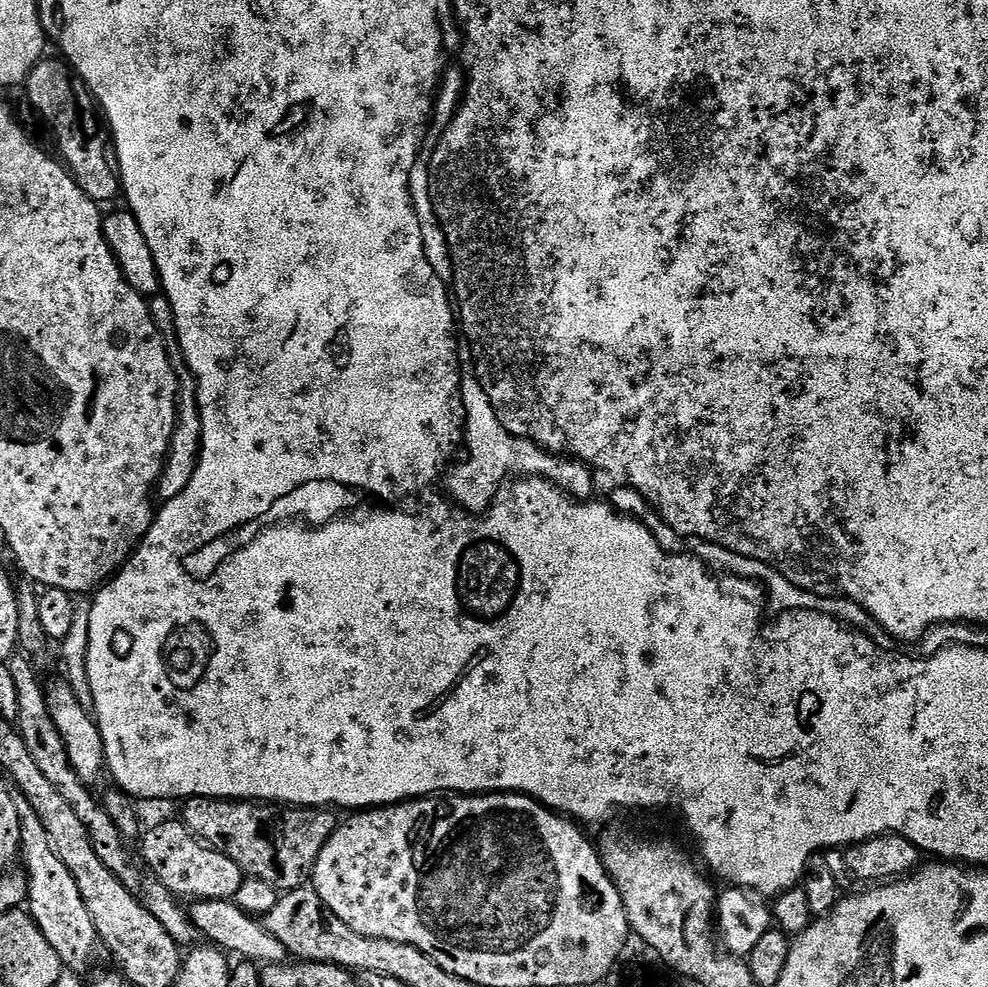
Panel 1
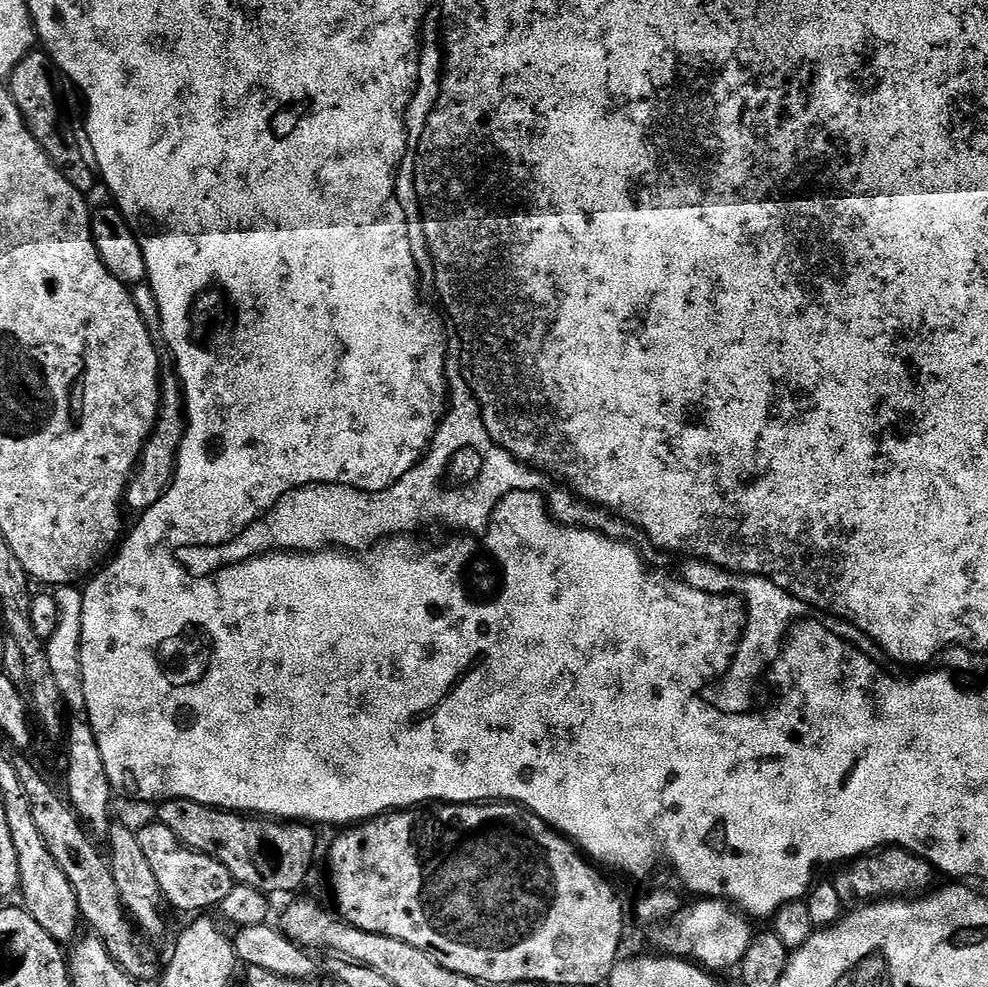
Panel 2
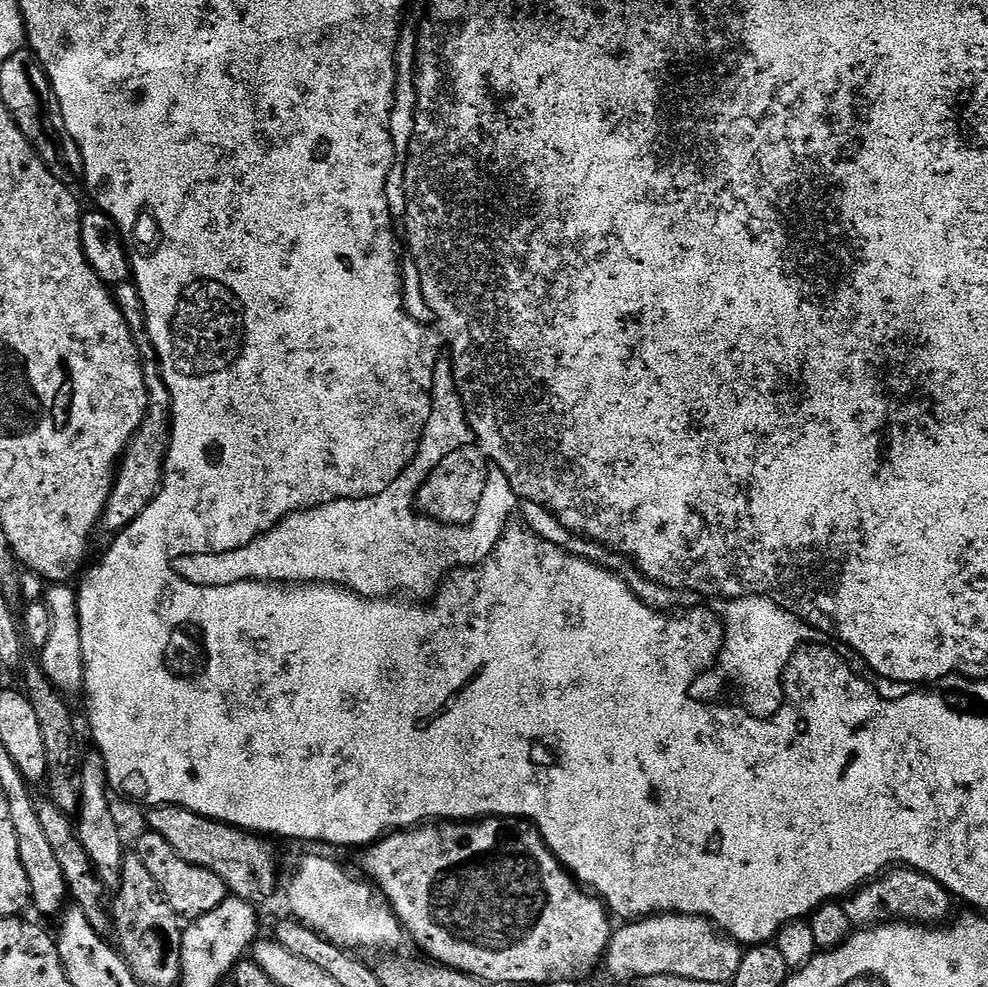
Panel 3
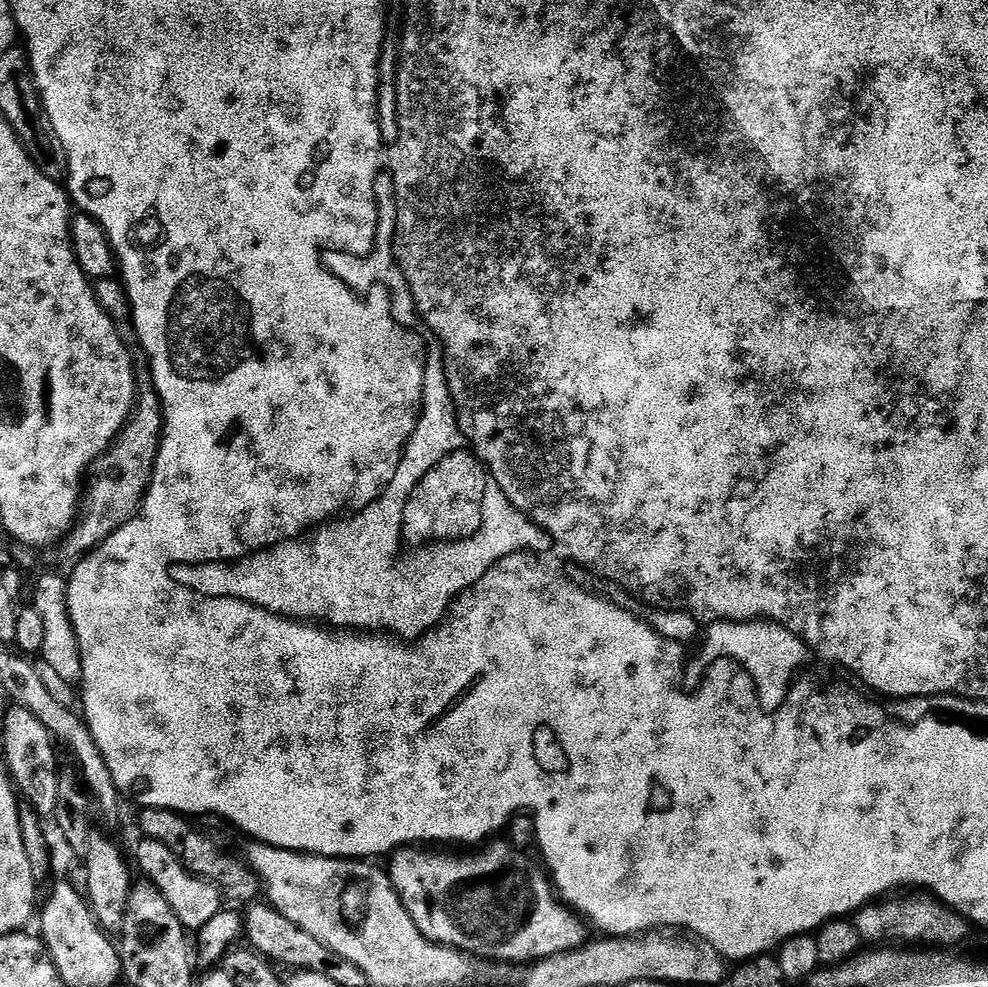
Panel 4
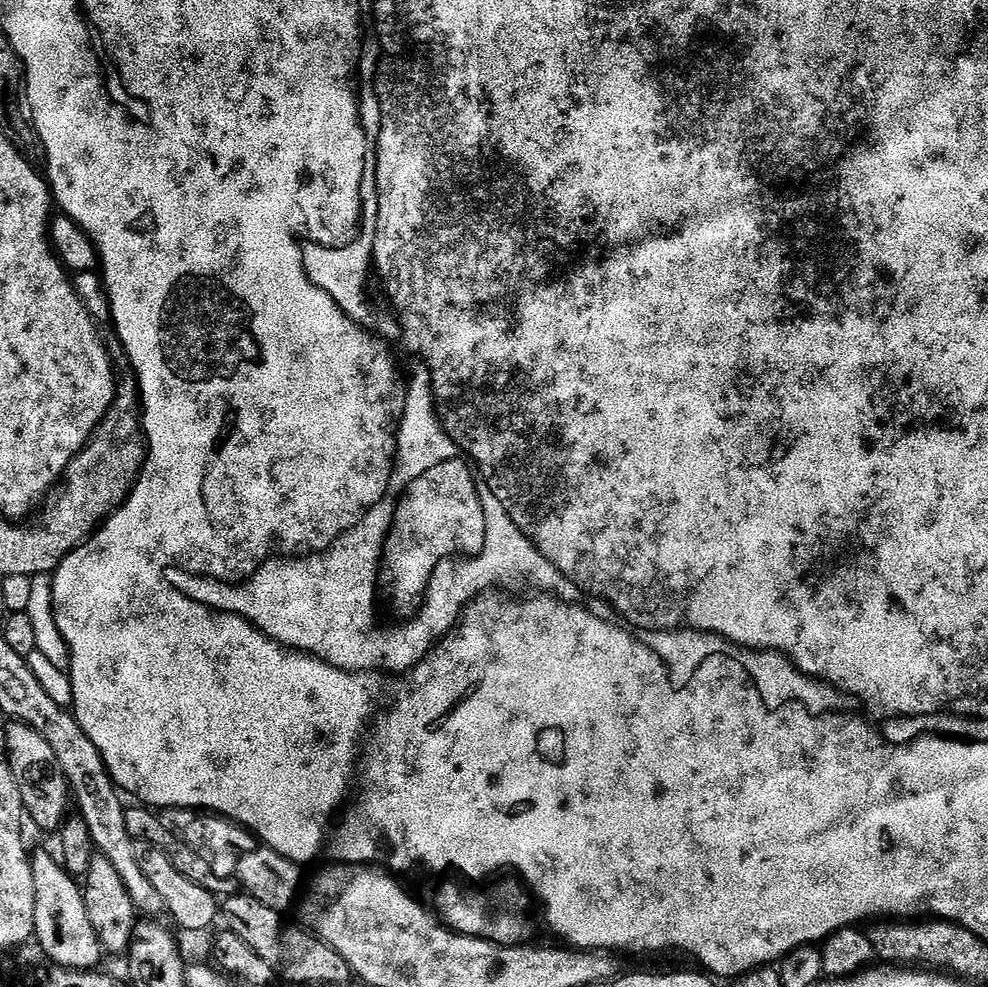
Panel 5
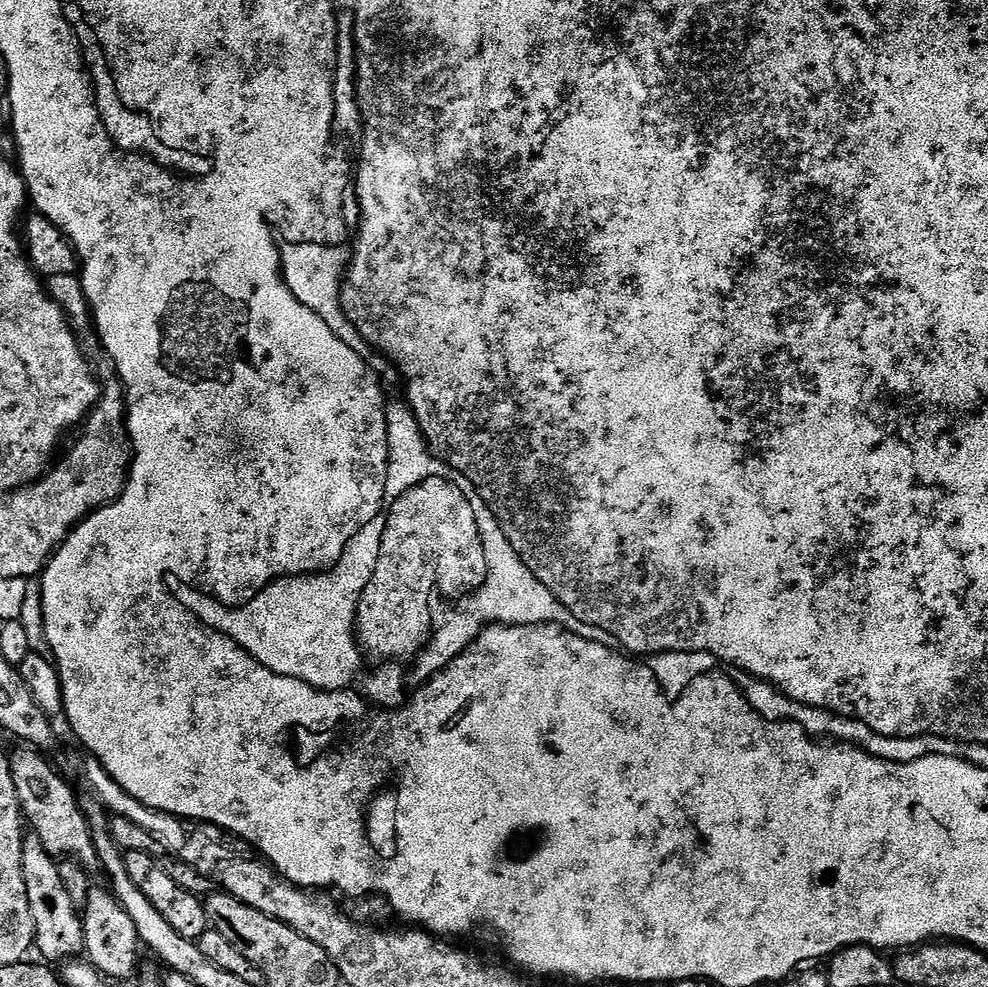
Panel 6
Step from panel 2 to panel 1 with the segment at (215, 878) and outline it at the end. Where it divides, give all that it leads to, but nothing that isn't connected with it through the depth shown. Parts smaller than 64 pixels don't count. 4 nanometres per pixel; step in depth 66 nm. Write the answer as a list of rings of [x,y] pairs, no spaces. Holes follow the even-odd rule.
[[[176,818],[163,822],[162,826],[141,835],[138,844],[140,844],[139,859],[177,898],[184,896],[209,900],[234,898],[246,878],[238,862],[234,862],[234,858],[226,858],[226,854],[208,847]]]

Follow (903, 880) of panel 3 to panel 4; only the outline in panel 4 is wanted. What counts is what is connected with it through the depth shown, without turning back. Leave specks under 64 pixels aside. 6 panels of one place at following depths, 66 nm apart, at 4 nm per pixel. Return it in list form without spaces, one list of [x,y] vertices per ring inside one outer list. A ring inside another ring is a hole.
[[[908,890],[903,894],[889,894],[862,906],[851,917],[861,941],[868,946],[927,946],[932,950],[956,950],[968,940],[970,925],[952,908],[945,908],[941,900],[923,890]]]

